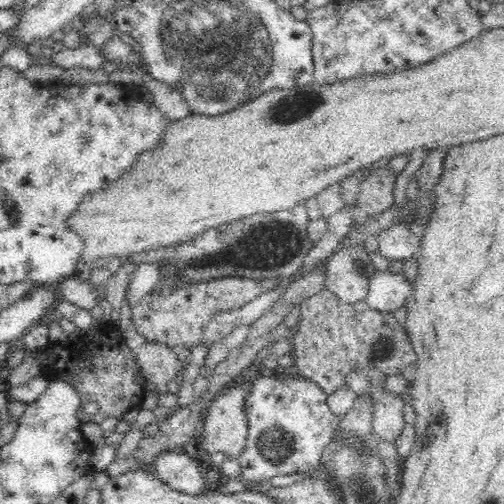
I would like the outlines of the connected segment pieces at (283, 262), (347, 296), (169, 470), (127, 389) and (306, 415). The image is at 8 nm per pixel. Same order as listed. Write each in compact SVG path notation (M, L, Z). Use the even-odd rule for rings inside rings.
M301 203L289 210L246 216L241 220L208 229L188 243L138 252L125 260L138 264L165 260L196 282L224 277L285 279L298 274L306 254L314 245L307 233L310 222L307 208Z
M363 245L342 247L327 259L324 288L337 294L345 303L354 304L365 298L370 279L376 271L374 265L372 265L372 261L370 261L370 255Z
M168 449L153 463L157 474L172 489L190 494L202 494L204 490L203 470L187 454L176 454Z
M102 324L99 330L100 338L89 339L84 337L85 352L91 356L91 364L86 361L86 357L80 353L80 349L76 349L79 343L77 340L79 335L73 337L72 343L51 344L37 349L25 349L25 352L35 358L40 365L41 372L47 377L54 377L71 384L76 392L80 395L80 406L78 418L81 423L97 423L102 422L104 418L121 417L129 410L140 409L142 400L144 400L144 387L138 383L138 378L142 378L143 374L137 363L137 358L124 341L124 334L120 331L120 327ZM88 402L97 402L100 412L95 416L88 416L83 412L84 404Z
M291 370L286 377L261 376L253 380L245 404L248 437L239 459L240 478L251 483L271 481L278 476L304 474L321 464L326 448L338 432L338 417L326 403L328 395L312 379Z

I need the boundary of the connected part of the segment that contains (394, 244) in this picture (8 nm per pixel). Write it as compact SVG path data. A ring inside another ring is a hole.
M408 229L398 232L383 230L377 239L378 252L389 261L412 259L420 252L421 239Z

